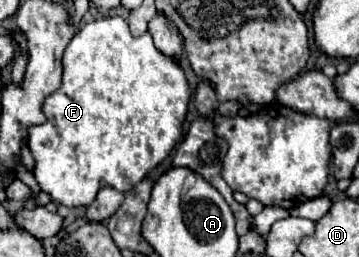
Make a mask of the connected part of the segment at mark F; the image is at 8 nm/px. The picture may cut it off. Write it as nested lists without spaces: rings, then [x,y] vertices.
[[[107,16],[85,24],[67,44],[61,66],[61,86],[43,102],[47,120],[29,128],[27,144],[35,160],[33,176],[39,188],[57,204],[89,206],[101,188],[111,186],[127,192],[169,156],[183,132],[191,88],[181,66],[155,48],[151,34],[131,36],[121,16]]]

